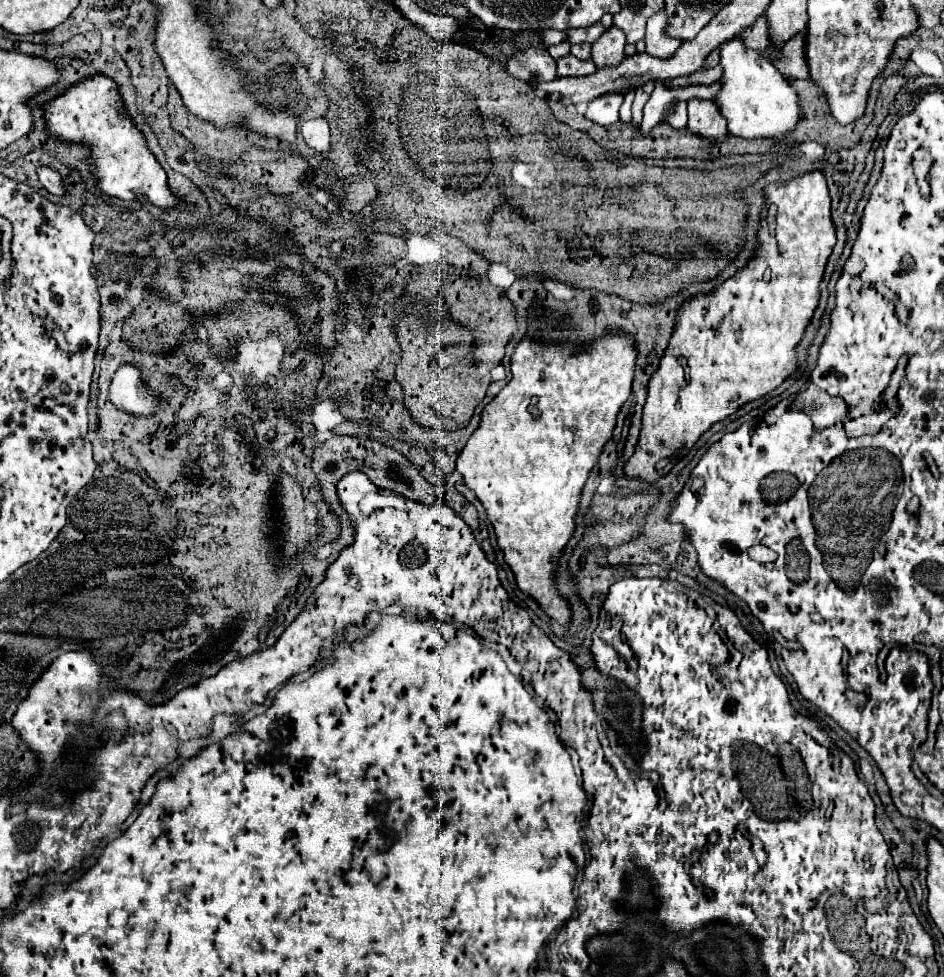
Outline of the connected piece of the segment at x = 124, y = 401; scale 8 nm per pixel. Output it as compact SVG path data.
M123 364L111 382L111 402L131 414L151 414L161 406L161 398L143 384L141 372Z

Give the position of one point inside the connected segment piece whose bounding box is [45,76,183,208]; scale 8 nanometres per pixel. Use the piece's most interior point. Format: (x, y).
(92, 113)

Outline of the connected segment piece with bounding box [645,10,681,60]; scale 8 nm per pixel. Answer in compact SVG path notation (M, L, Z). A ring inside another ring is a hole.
M665 10L657 12L657 16L651 16L647 20L647 34L645 34L647 54L653 58L667 60L675 54L679 48L679 40L673 40L671 36L665 36Z

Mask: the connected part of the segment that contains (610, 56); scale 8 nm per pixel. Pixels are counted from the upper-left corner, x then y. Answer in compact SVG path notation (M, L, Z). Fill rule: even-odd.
M609 28L601 40L593 42L593 62L597 68L605 66L619 66L621 60L625 58L623 54L625 48L625 34L619 28Z

